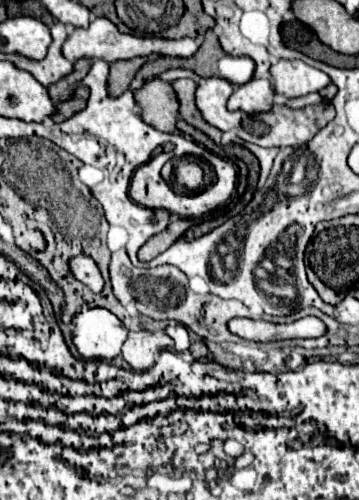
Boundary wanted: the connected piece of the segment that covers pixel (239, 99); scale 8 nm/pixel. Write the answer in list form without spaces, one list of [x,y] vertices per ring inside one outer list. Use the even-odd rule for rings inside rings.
[[[250,80],[236,88],[228,98],[228,110],[242,110],[248,114],[270,112],[274,108],[274,90],[270,80]]]

